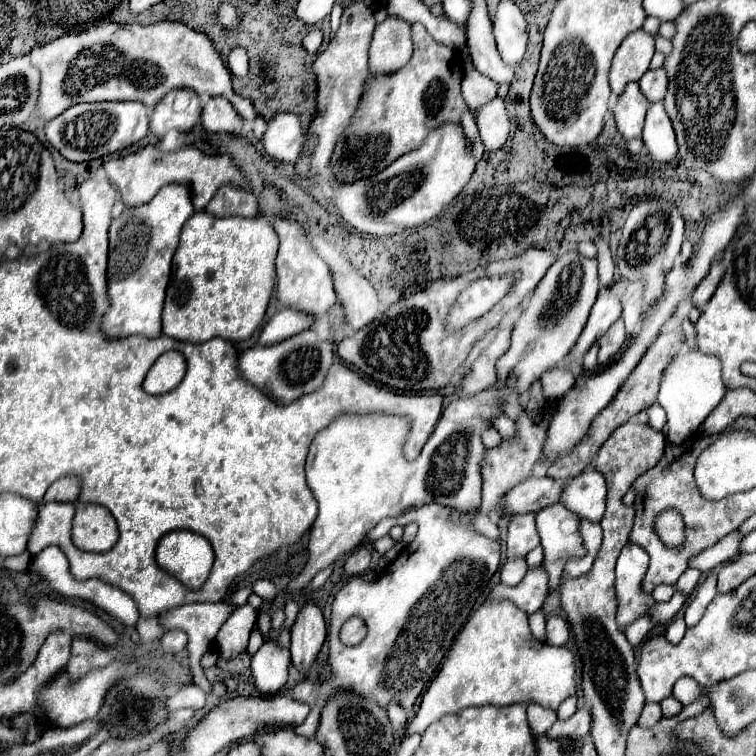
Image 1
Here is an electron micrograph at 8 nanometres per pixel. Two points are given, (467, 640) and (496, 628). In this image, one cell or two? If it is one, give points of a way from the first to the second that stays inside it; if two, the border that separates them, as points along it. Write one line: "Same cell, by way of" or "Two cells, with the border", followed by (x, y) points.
Same cell, by way of (482, 636)

